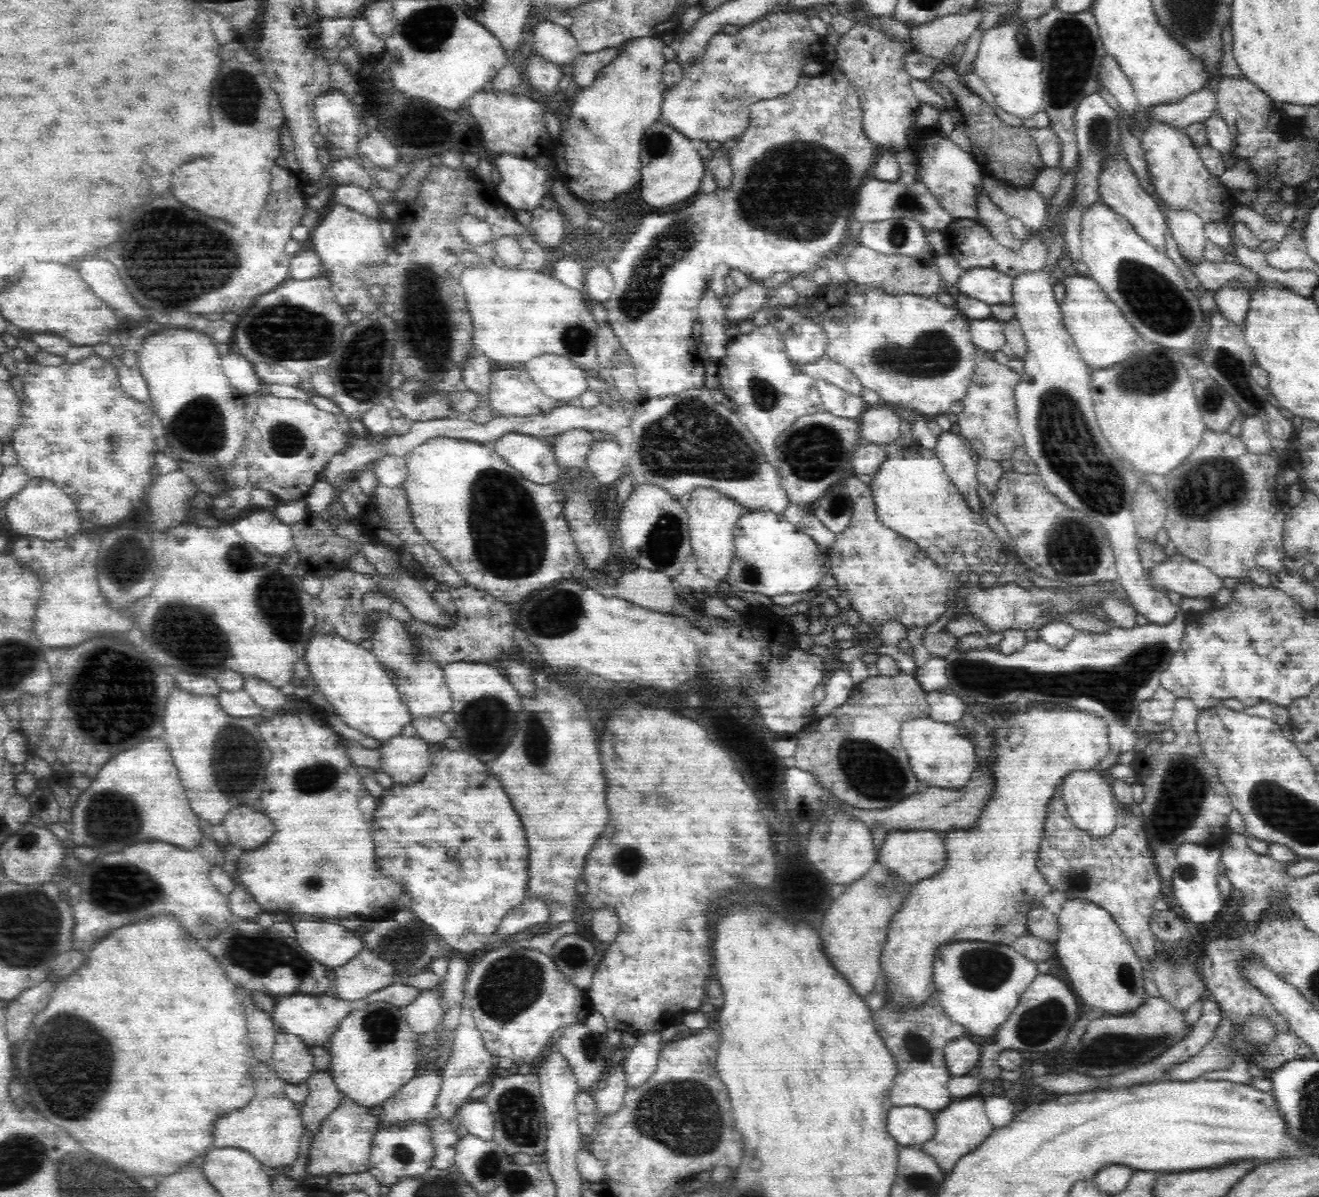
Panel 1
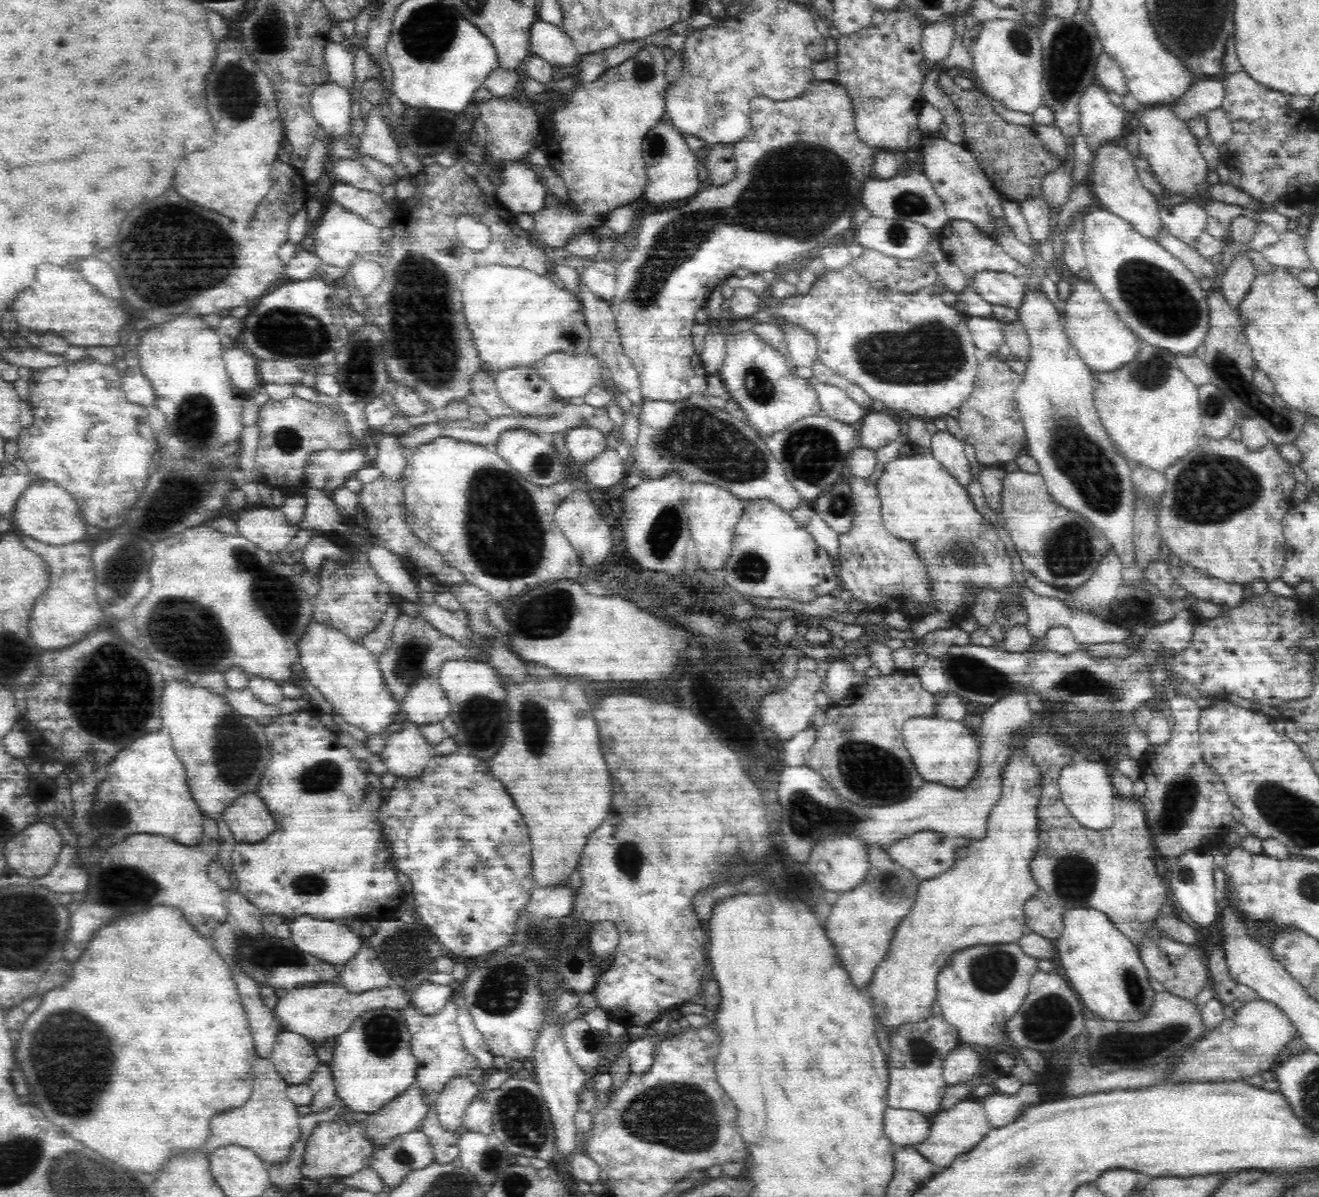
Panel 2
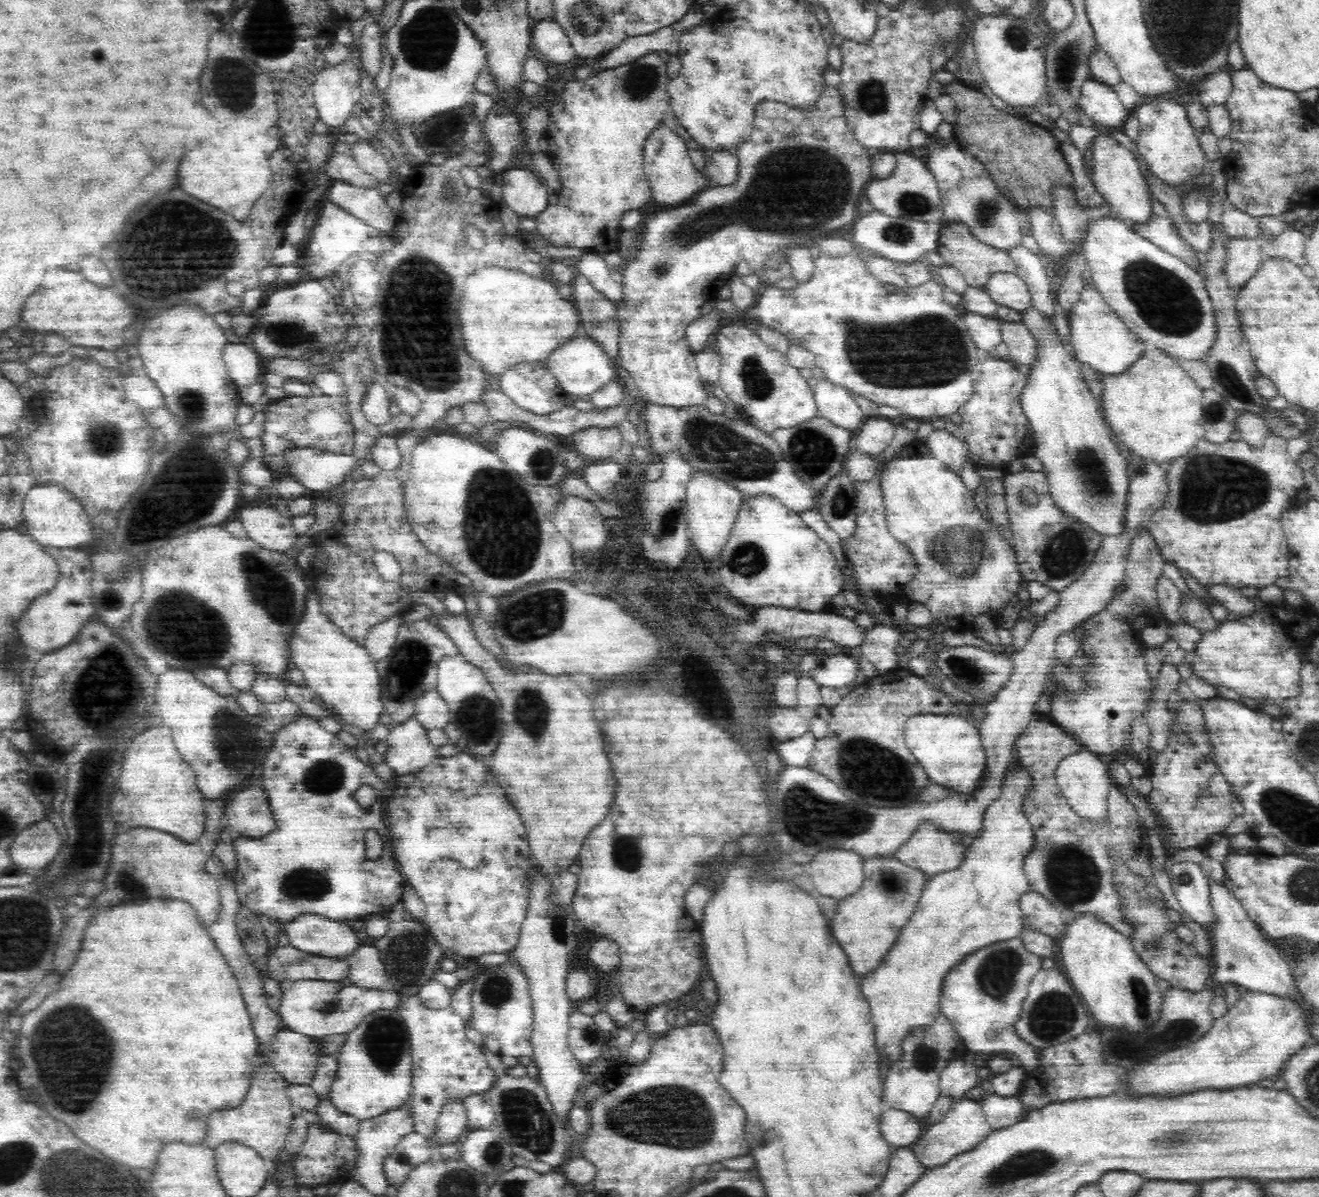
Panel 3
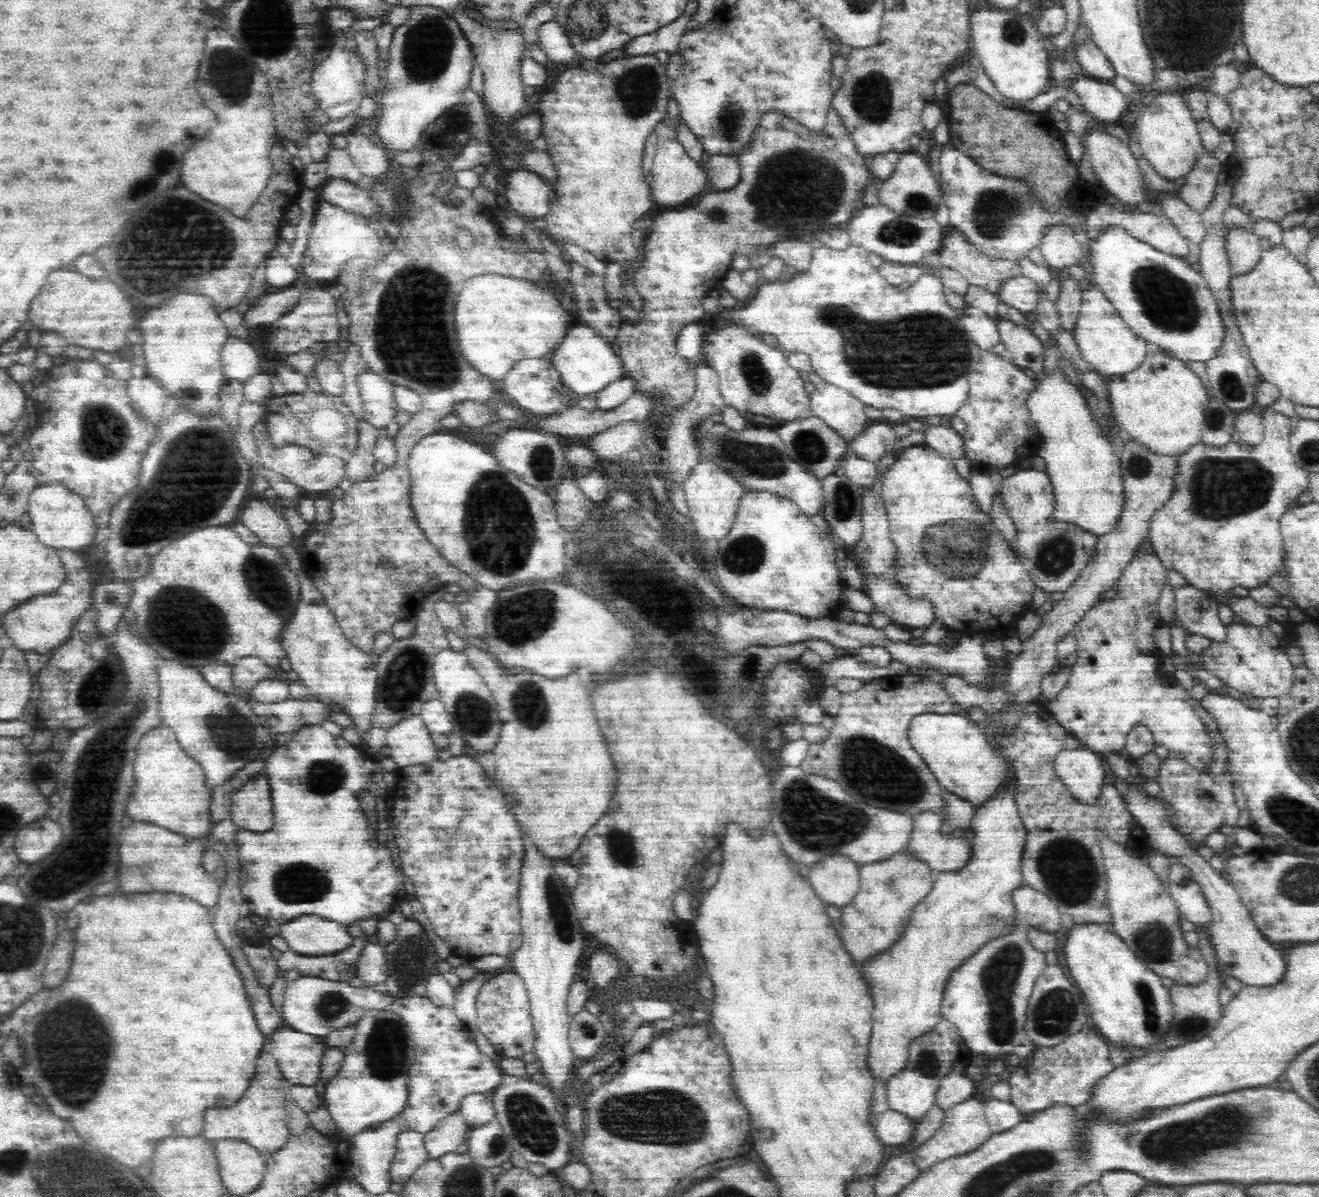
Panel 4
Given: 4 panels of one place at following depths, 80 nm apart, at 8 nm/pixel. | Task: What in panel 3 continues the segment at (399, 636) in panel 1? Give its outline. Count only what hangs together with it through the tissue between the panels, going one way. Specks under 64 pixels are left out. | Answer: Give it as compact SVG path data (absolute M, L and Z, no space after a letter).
M437 691L428 692L418 700L414 715L427 730L445 731L446 726L451 724L446 702Z

